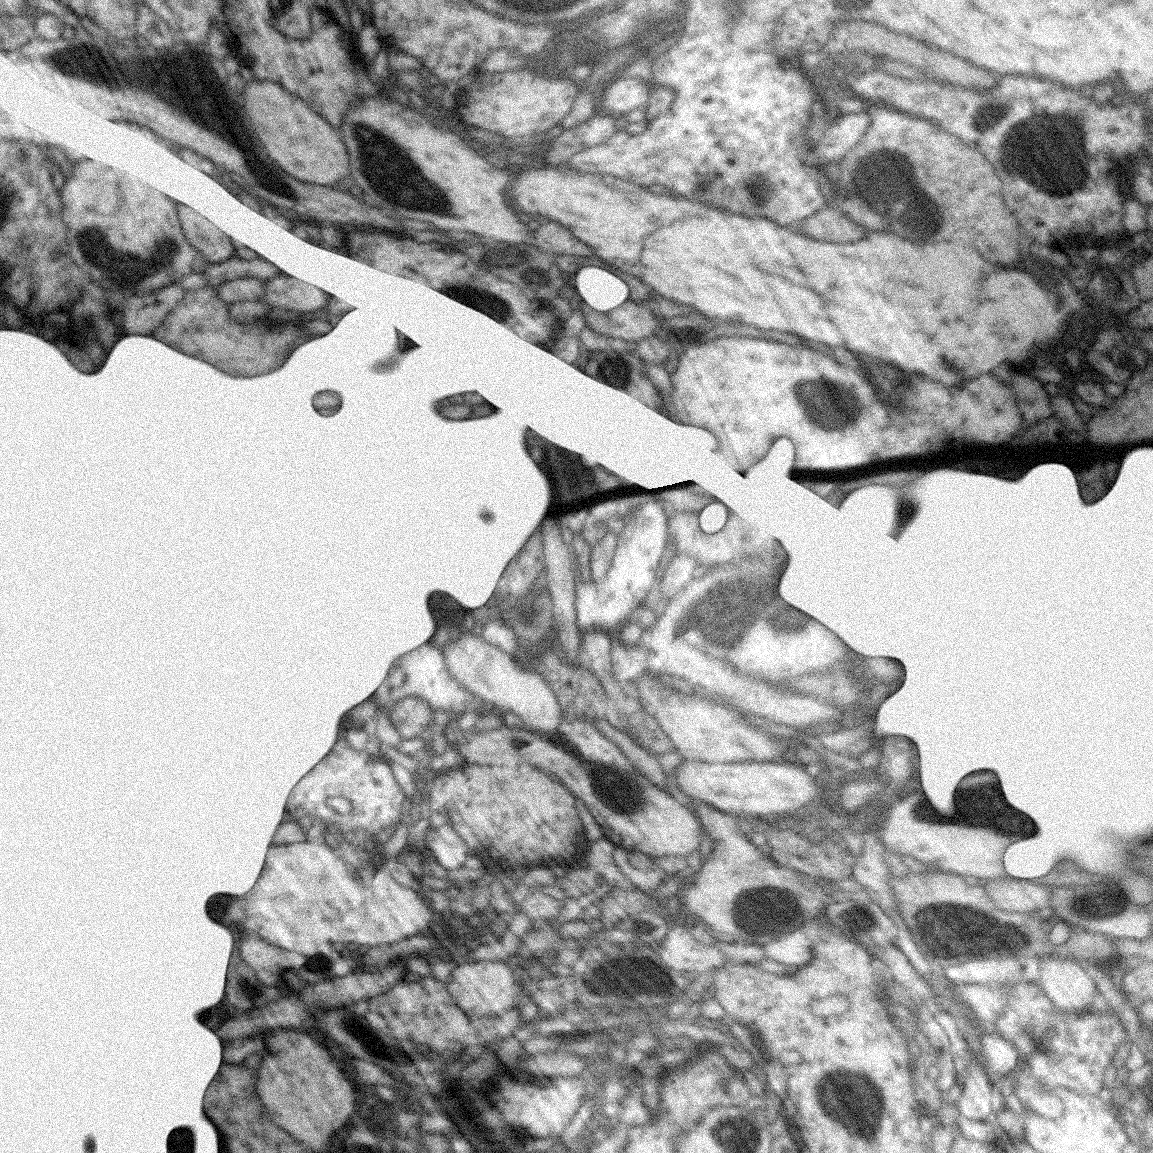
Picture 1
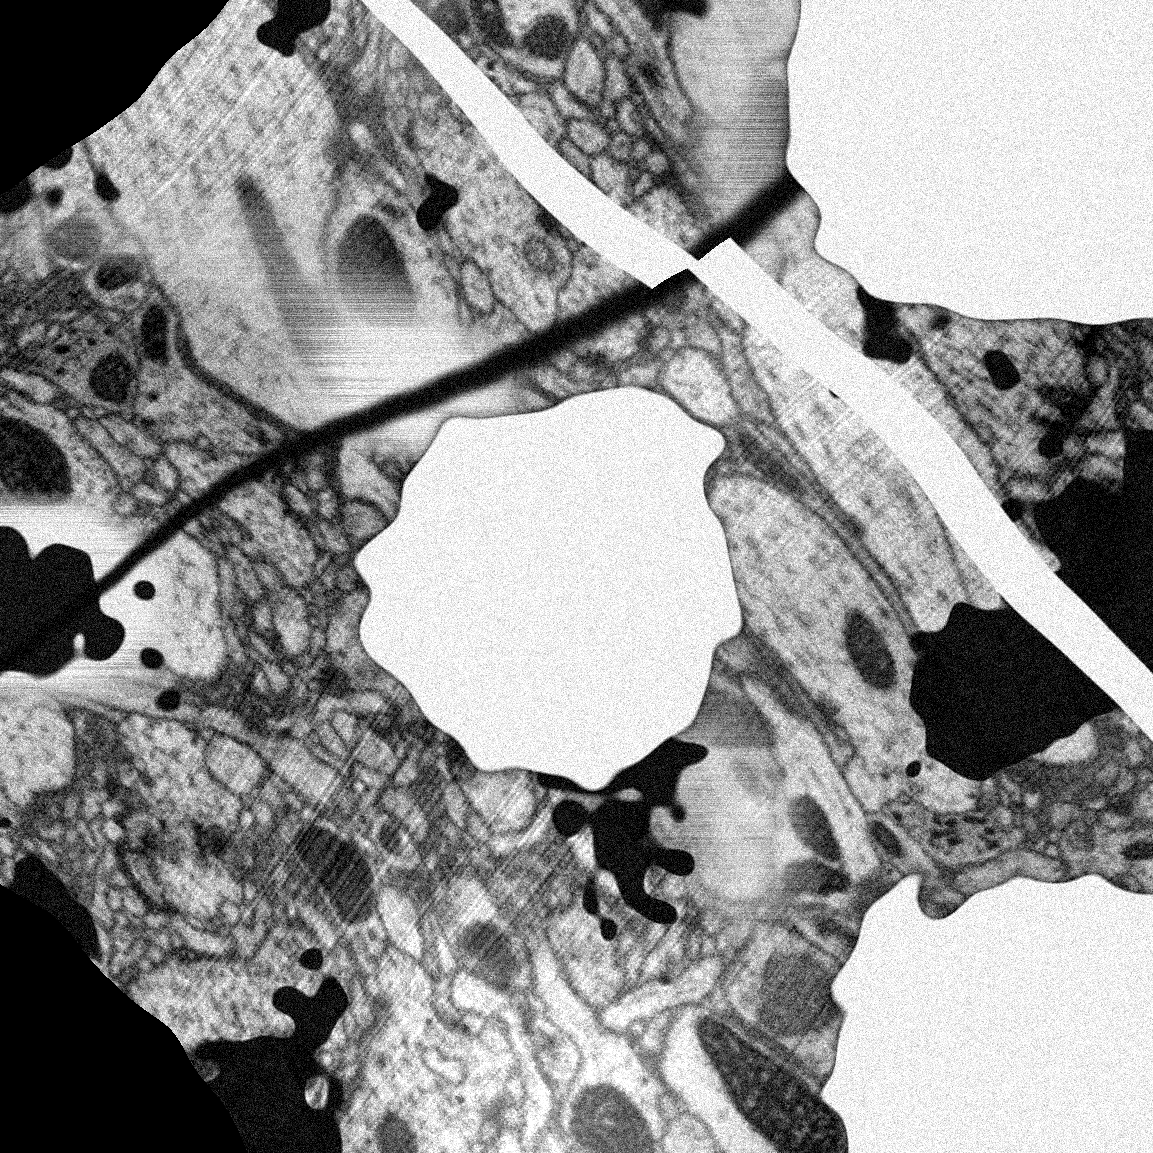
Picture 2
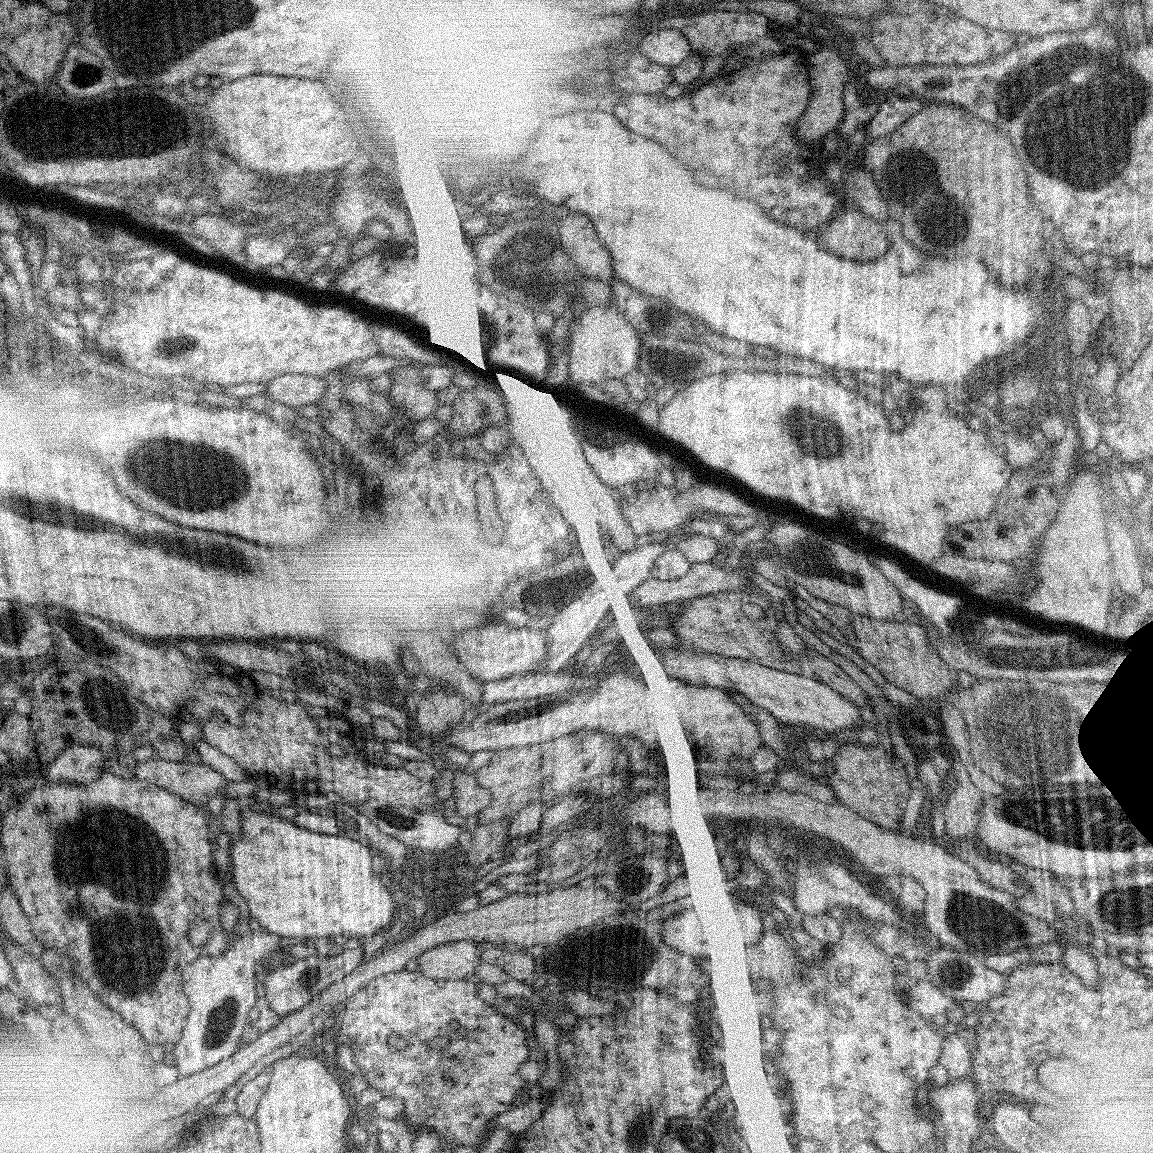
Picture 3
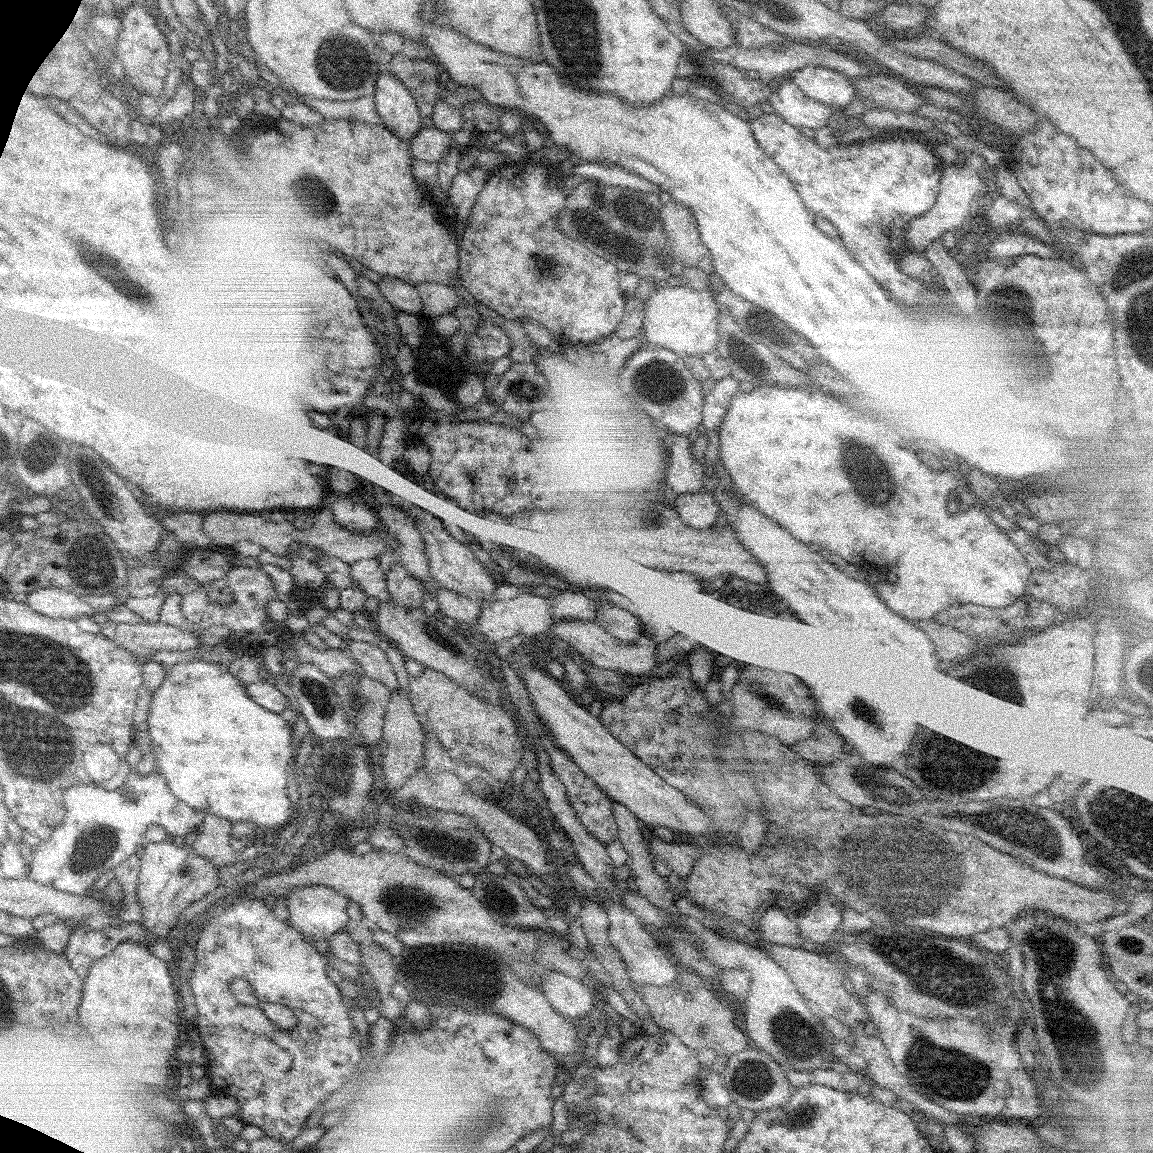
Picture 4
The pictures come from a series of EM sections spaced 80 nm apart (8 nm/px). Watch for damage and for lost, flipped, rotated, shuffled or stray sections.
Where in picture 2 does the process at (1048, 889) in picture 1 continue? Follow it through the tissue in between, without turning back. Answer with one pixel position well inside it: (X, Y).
(689, 1145)

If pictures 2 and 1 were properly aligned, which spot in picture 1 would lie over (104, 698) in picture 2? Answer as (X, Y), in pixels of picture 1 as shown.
(337, 1004)

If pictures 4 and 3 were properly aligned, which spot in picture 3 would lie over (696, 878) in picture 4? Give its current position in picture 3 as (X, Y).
(842, 767)

